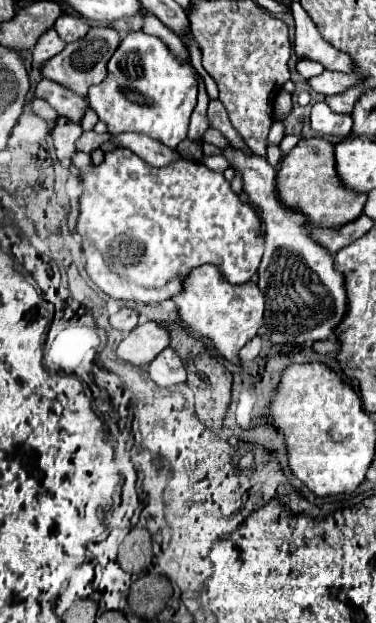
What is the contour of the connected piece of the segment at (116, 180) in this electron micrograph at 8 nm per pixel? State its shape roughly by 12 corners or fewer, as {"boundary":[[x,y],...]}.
{"boundary":[[117,148],[77,232],[111,298],[159,304],[259,268],[255,208],[201,162]]}

